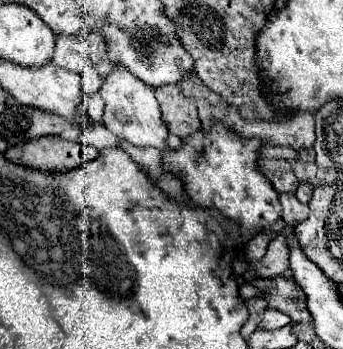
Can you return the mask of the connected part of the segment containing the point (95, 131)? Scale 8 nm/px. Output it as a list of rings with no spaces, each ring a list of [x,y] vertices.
[[[100,123],[90,125],[90,129],[80,129],[80,139],[94,145],[98,151],[104,149],[104,147],[116,147],[118,145],[118,137],[114,133],[110,133]]]

